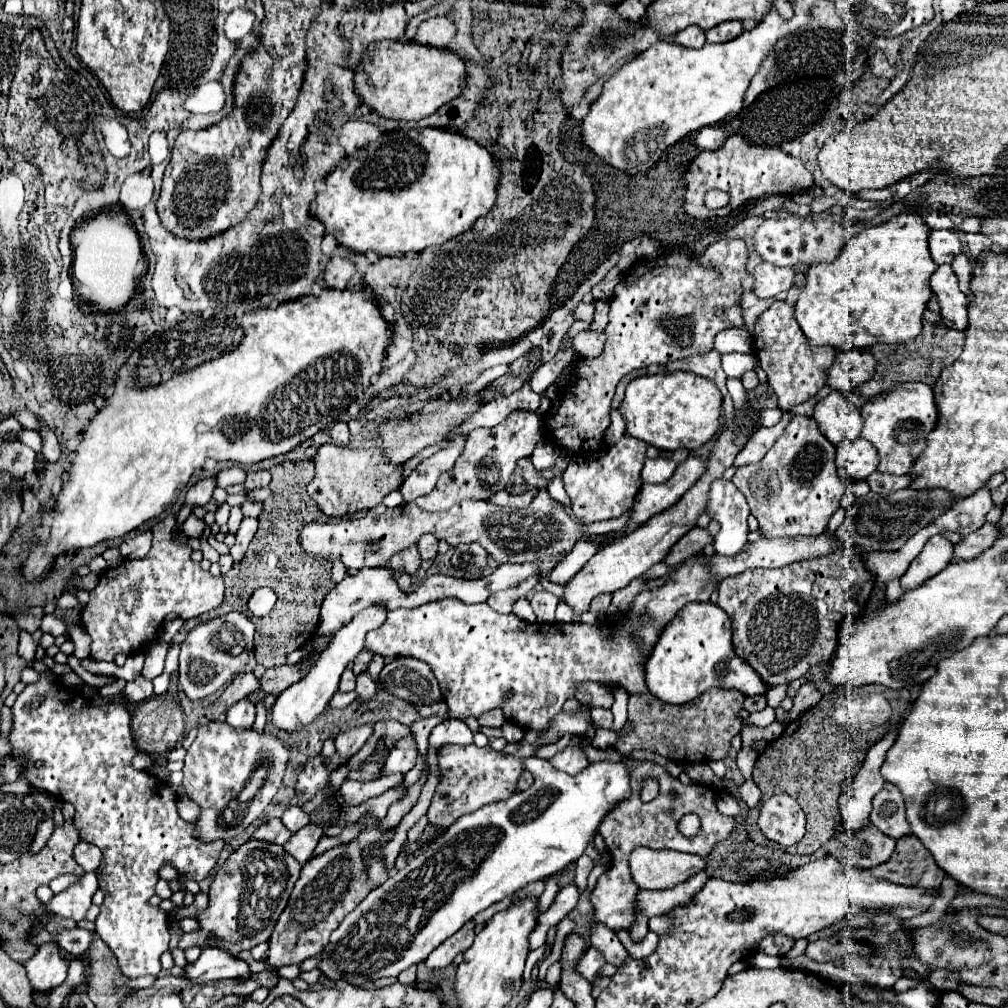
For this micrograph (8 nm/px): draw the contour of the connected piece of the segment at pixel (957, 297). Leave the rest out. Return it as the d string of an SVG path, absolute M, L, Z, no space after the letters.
M943 264L931 276L931 290L939 298L941 320L947 328L967 328L967 296L957 286L957 276L949 264Z

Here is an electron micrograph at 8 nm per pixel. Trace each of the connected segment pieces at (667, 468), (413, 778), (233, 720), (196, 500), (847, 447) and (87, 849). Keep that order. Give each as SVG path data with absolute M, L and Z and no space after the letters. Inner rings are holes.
M647 458L641 478L643 478L643 482L649 482L649 484L661 484L673 476L675 468L677 468L677 464L671 458L655 458L655 460Z
M418 754L416 765L408 773L406 773L403 784L406 787L410 787L415 782L417 782L420 779L421 775L423 774L424 771L422 770L425 769L426 765L428 767L427 756L423 758L423 756ZM423 762L426 762L426 763L423 763Z
M243 698L241 702L235 702L227 712L227 722L233 728L251 728L255 722L255 704L247 698Z
M215 476L211 478L201 478L197 484L193 484L187 492L187 498L185 498L185 504L193 504L193 506L205 506L209 500L211 500L211 494L215 490Z
M863 438L845 440L837 446L837 466L843 466L851 480L865 480L877 470L877 450Z
M79 842L73 850L73 858L75 862L85 870L85 872L95 872L99 862L101 862L101 850L93 844L87 842Z

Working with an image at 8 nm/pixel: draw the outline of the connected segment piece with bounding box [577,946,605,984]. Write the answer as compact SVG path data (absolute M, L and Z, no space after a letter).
M589 946L589 950L583 954L581 962L577 964L577 970L593 984L599 978L599 970L603 964L605 964L603 954L595 946Z

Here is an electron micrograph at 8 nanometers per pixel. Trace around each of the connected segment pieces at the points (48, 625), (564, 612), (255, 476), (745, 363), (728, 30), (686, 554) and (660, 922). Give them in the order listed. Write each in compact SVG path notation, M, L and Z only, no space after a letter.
M47 614L47 616L43 618L41 628L43 628L43 632L47 632L47 634L51 634L51 636L65 634L65 622L59 620L59 618L55 618L53 614Z
M560 600L555 612L555 621L557 623L572 622L573 610L564 601Z
M249 470L247 474L247 482L245 486L247 488L259 488L259 486L265 486L269 482L269 470Z
M721 354L721 362L723 362L723 370L727 376L737 376L741 378L747 370L753 370L753 356L751 354Z
M729 20L723 24L717 24L715 28L705 32L707 42L729 42L733 38L737 38L743 32L743 26L739 20Z
M693 528L691 532L687 532L673 548L671 552L667 554L665 558L665 564L667 566L675 566L695 554L699 554L703 550L703 546L707 546L711 542L711 534L707 530L701 530L701 528Z
M655 916L649 920L649 930L653 930L655 934L663 934L665 930L669 930L669 918L663 916Z

